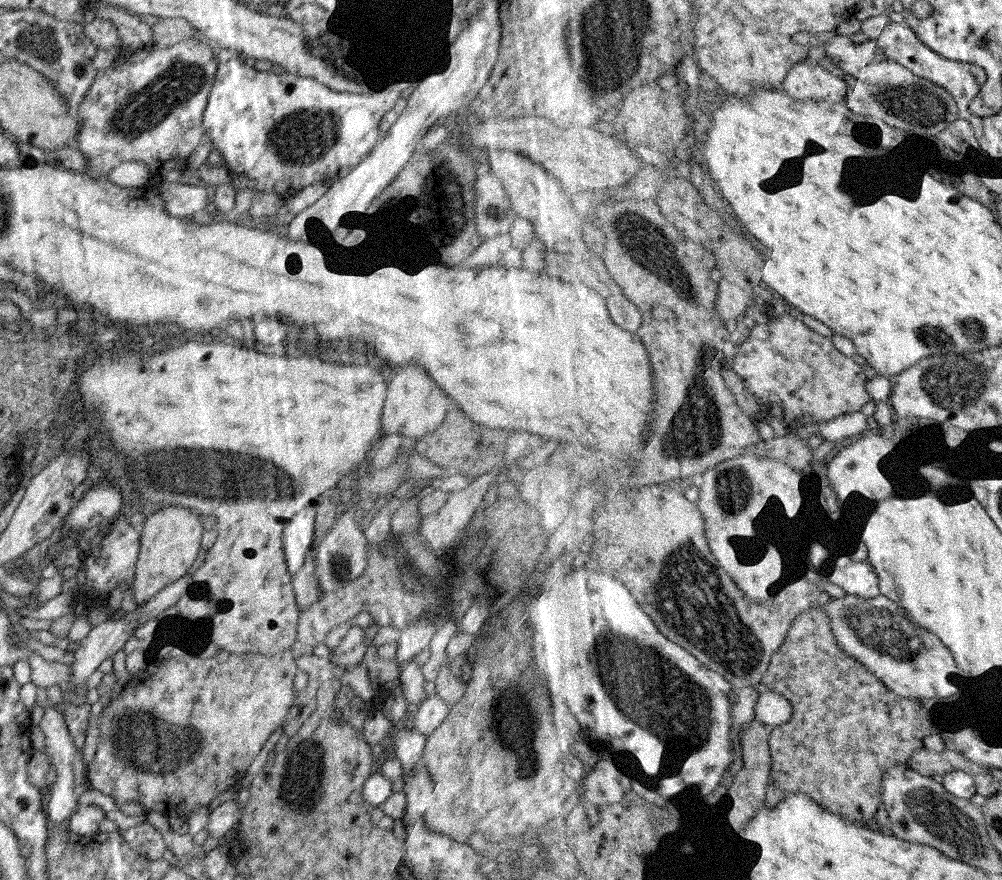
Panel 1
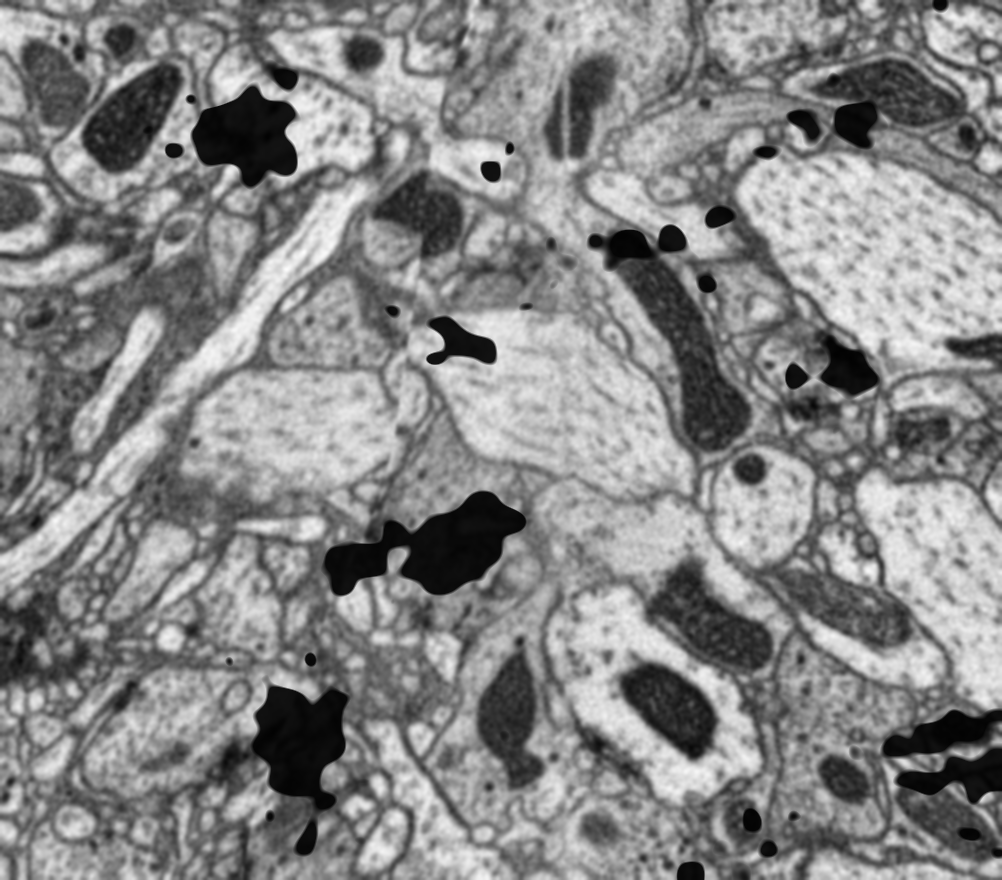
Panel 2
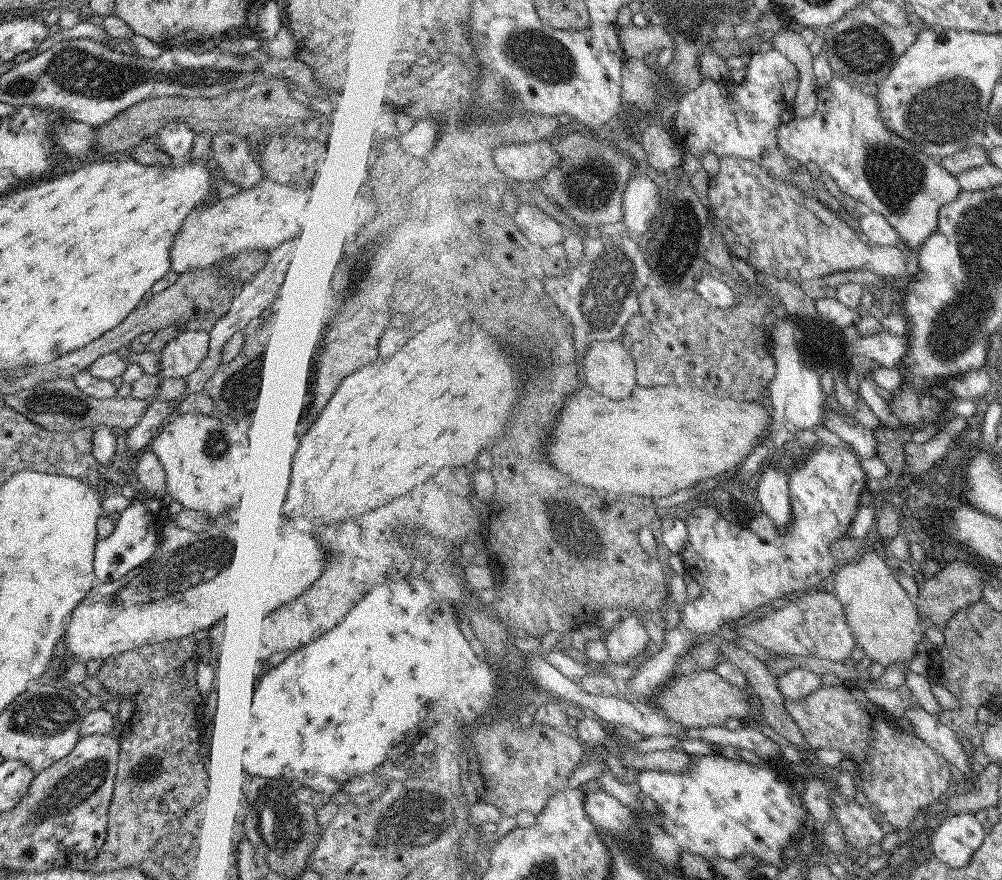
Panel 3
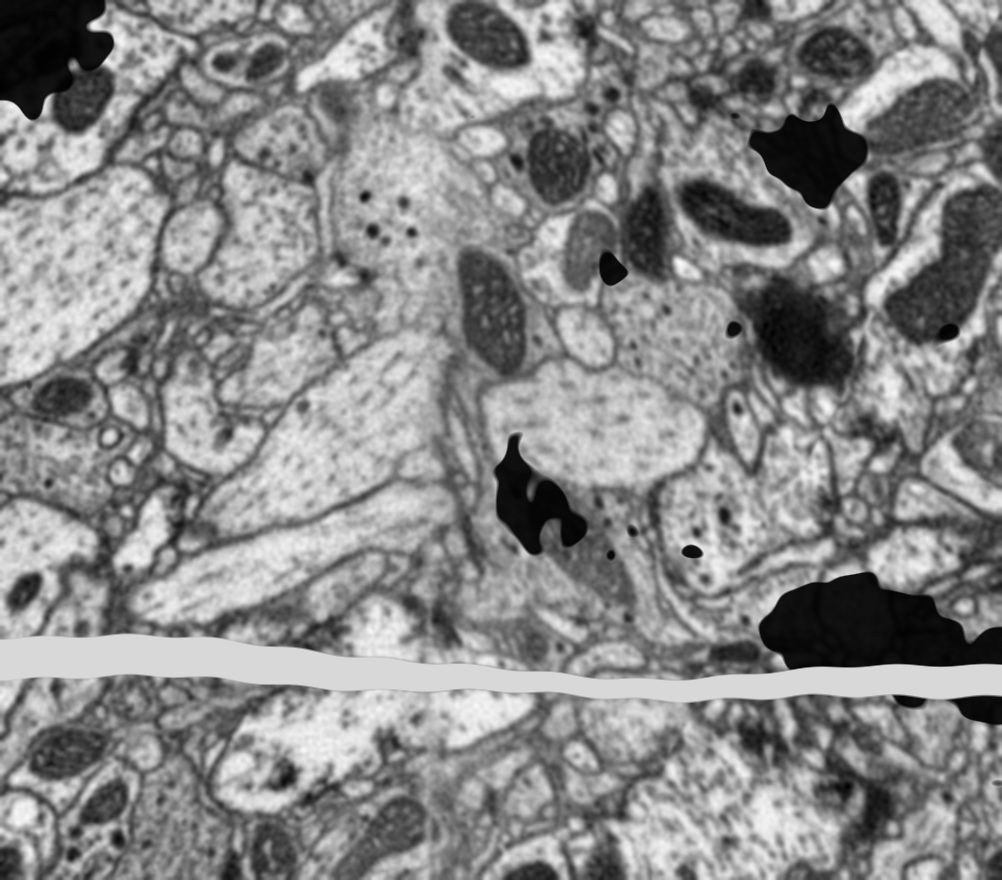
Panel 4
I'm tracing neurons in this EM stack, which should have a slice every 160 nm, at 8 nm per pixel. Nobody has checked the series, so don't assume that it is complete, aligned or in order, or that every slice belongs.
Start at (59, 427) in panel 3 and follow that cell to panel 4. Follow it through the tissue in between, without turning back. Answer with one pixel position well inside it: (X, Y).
(69, 394)

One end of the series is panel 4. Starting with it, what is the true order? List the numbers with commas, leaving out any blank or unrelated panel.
4, 3, 2, 1

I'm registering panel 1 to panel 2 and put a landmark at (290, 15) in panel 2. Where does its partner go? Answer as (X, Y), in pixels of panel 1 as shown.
(295, 14)

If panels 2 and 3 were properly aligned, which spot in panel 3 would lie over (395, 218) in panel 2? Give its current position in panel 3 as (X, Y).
(631, 234)

